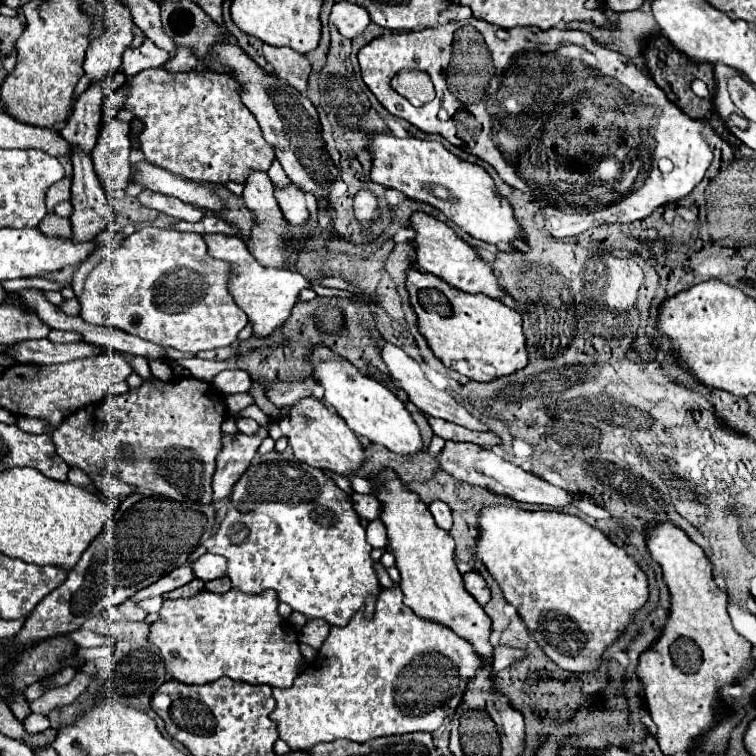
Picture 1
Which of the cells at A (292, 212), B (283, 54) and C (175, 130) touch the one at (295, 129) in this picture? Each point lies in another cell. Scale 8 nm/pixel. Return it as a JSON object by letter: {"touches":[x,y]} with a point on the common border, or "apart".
{"A":{"touches":[297,187]},"B":{"touches":[289,84]},"C":{"touches":[246,106]}}

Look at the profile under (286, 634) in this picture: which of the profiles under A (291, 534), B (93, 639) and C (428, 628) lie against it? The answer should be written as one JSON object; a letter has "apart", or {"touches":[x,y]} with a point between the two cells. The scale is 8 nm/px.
{"A":{"touches":[257,594]},"B":"apart","C":{"touches":[288,686]}}

